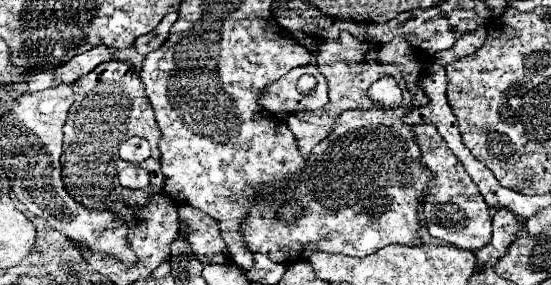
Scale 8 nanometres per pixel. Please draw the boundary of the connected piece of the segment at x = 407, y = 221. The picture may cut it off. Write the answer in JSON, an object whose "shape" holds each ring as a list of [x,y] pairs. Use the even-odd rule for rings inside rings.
{"shape":[[[400,109],[400,112],[390,112],[390,114],[372,114],[372,110],[344,110],[344,114],[340,114],[332,126],[332,132],[322,140],[318,142],[308,160],[306,160],[306,168],[302,172],[298,172],[298,176],[290,176],[292,180],[292,186],[284,186],[284,188],[272,188],[272,196],[274,196],[274,204],[266,204],[266,200],[258,200],[250,212],[246,214],[246,220],[242,222],[242,236],[244,236],[244,242],[246,242],[246,248],[250,252],[262,252],[262,254],[270,254],[270,260],[272,262],[288,262],[294,264],[294,262],[302,262],[302,260],[308,260],[310,258],[310,252],[330,252],[330,254],[346,254],[346,256],[366,256],[366,254],[372,254],[376,250],[380,250],[382,246],[386,246],[388,242],[396,242],[396,244],[408,244],[408,246],[414,246],[414,244],[420,244],[420,236],[418,236],[418,206],[428,190],[428,182],[432,178],[430,170],[422,166],[420,162],[420,150],[418,146],[414,144],[414,136],[410,132],[410,126],[404,124],[400,118],[404,116],[410,109]],[[286,200],[294,200],[300,208],[302,208],[302,214],[298,216],[298,220],[294,224],[284,224],[280,218],[278,218],[278,204],[286,202]]]}

